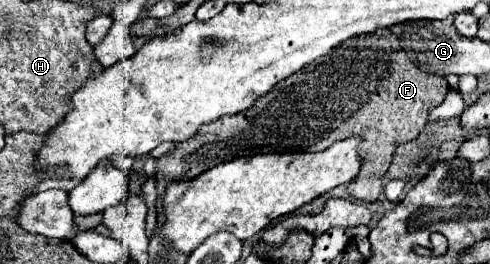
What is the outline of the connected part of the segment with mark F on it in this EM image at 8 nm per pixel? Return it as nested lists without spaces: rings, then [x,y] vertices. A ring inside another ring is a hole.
[[[390,29],[348,39],[332,55],[316,59],[304,71],[296,71],[292,79],[278,83],[264,99],[256,99],[244,115],[232,115],[200,127],[192,139],[178,143],[174,153],[162,157],[156,167],[158,227],[164,227],[166,221],[164,193],[170,181],[194,179],[202,171],[236,157],[328,149],[330,143],[352,135],[364,139],[364,163],[358,177],[348,185],[348,193],[362,201],[376,201],[382,193],[382,175],[390,167],[392,153],[398,145],[420,135],[428,123],[430,109],[442,105],[448,89],[450,85],[444,77],[424,75],[408,59]]]

